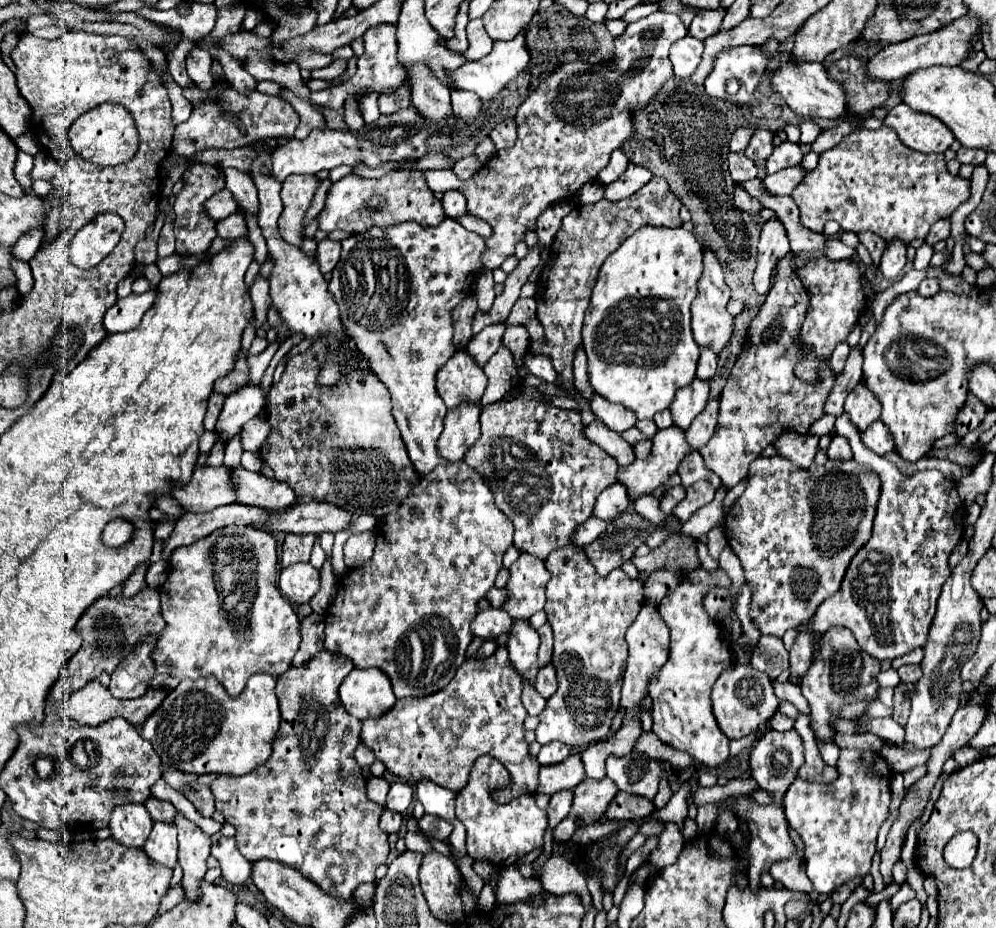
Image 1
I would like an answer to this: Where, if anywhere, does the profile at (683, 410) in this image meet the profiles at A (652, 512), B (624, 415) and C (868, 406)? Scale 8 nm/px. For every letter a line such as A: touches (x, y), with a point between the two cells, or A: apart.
A: apart
B: apart
C: apart

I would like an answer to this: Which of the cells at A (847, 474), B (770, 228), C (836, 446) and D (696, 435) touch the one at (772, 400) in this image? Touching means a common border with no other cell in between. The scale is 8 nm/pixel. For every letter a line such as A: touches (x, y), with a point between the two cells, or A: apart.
A: touches (750, 464)
B: touches (781, 259)
C: apart
D: touches (715, 425)

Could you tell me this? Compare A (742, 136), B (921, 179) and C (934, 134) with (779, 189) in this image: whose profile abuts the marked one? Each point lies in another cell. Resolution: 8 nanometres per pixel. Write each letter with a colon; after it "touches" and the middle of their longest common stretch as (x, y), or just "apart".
A: apart
B: touches (798, 183)
C: apart

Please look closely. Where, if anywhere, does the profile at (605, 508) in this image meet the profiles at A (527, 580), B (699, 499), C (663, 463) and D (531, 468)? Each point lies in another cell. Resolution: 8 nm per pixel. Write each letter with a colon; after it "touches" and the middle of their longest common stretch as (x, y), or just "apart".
A: apart
B: apart
C: touches (626, 490)
D: touches (598, 496)

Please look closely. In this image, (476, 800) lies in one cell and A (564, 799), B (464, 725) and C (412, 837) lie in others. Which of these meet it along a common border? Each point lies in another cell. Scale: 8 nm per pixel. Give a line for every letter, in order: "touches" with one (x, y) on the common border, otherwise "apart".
A: touches (547, 819)
B: touches (496, 788)
C: apart

